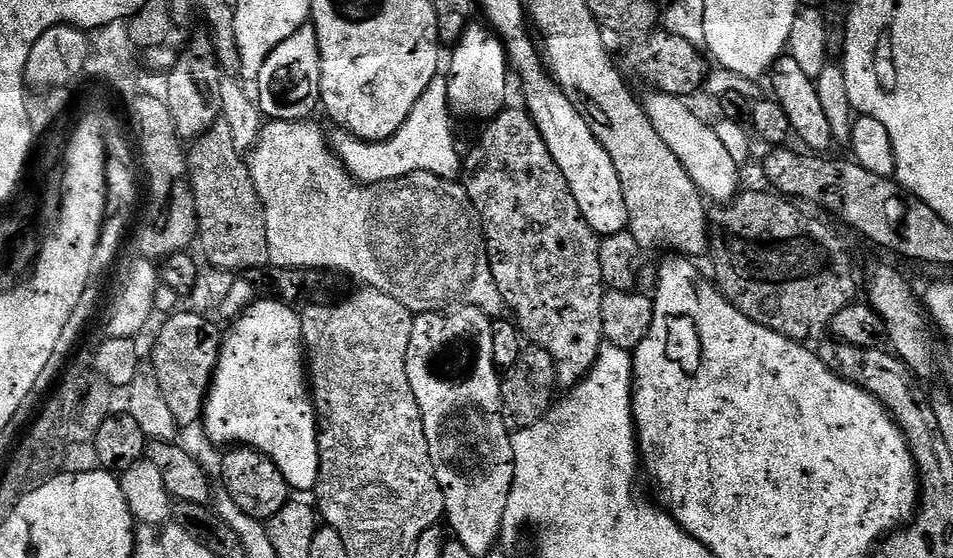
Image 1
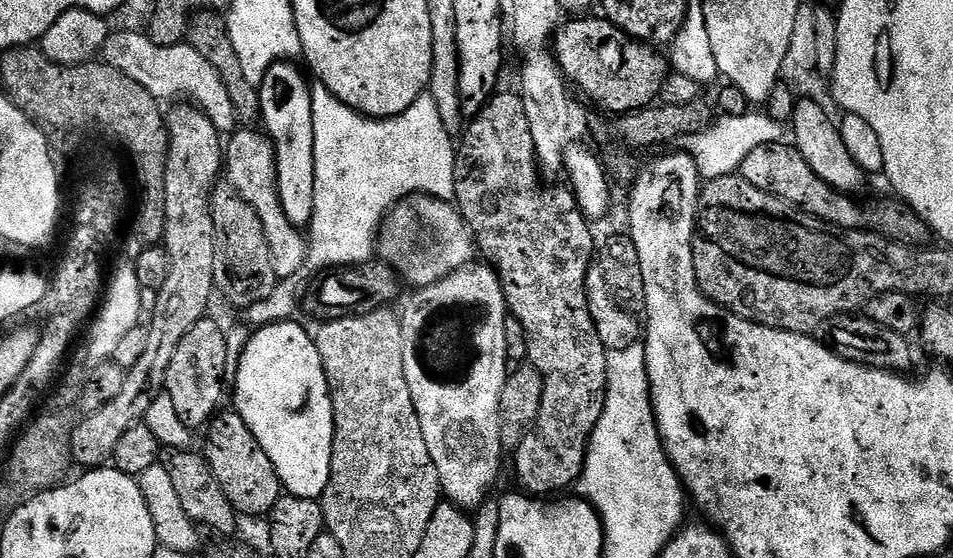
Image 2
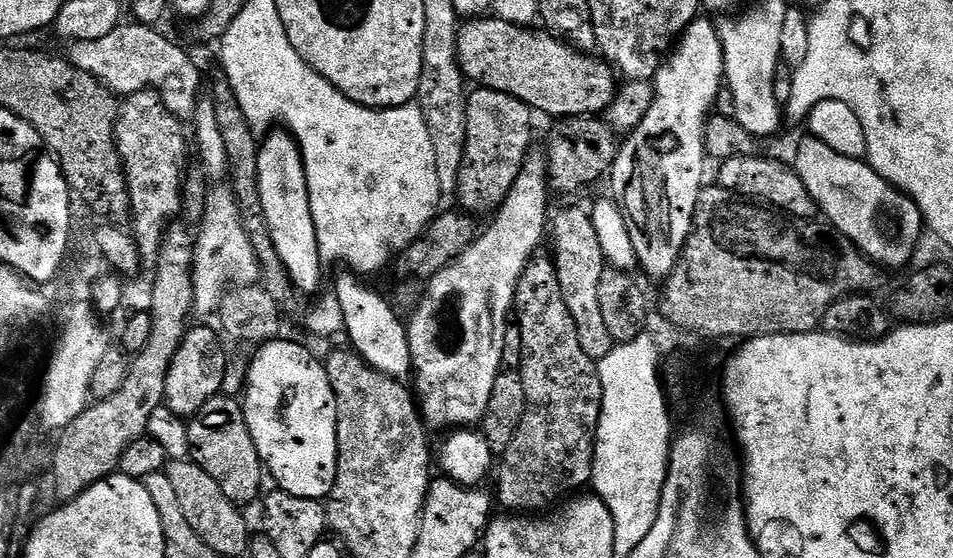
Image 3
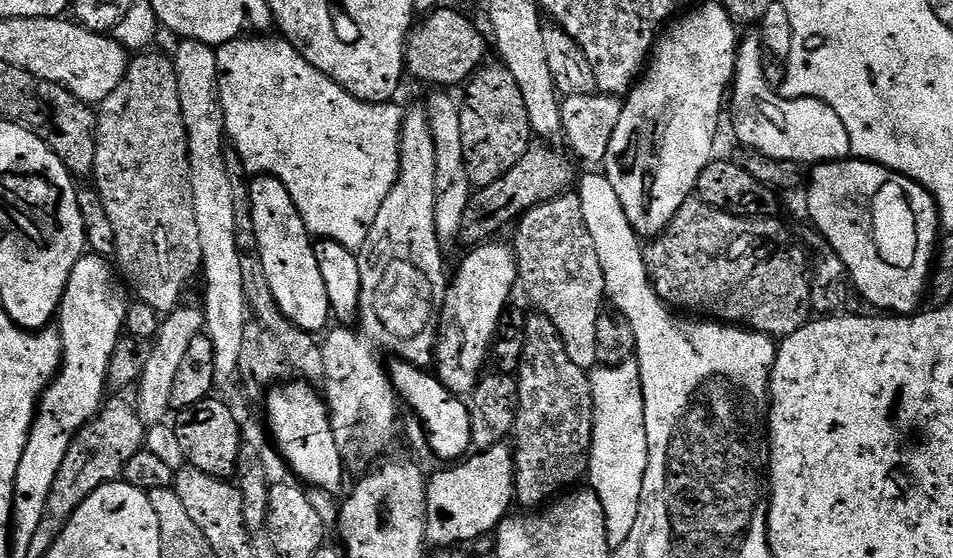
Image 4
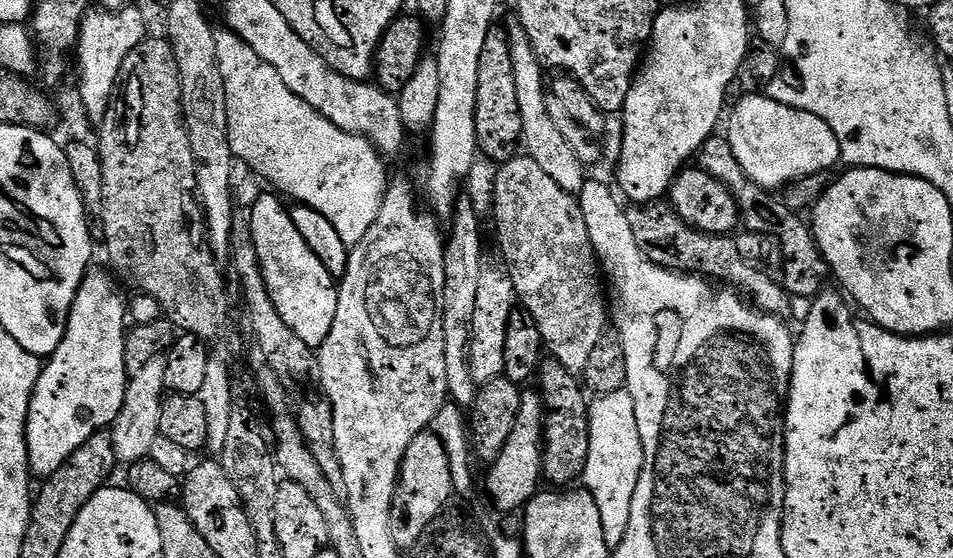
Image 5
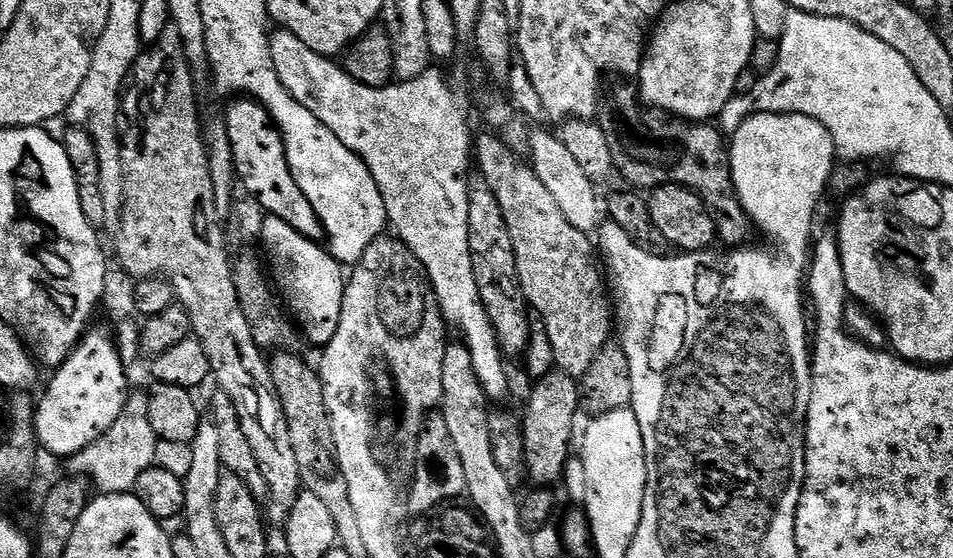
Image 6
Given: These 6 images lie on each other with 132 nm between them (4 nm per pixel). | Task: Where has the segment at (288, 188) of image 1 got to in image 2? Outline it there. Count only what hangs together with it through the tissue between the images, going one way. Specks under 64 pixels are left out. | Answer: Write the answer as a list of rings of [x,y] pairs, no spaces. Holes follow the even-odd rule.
[[[237,130],[227,137],[226,140],[226,180],[236,189],[238,195],[251,204],[253,210],[264,227],[266,242],[270,246],[270,262],[274,262],[274,274],[280,280],[291,280],[304,266],[304,259],[308,253],[306,236],[303,231],[297,230],[288,223],[284,211],[280,209],[280,199],[276,193],[276,151],[272,149],[271,139],[263,131]],[[417,194],[403,196],[384,217],[376,238],[376,252],[379,259],[386,261],[400,275],[405,285],[413,284],[411,287],[419,290],[446,278],[451,272],[469,267],[478,249],[475,240],[472,239],[472,231],[468,228],[455,203]]]

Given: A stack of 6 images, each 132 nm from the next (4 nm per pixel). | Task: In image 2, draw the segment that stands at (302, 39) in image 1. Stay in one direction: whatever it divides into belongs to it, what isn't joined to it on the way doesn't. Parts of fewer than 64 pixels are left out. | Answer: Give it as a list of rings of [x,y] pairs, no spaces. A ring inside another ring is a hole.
[[[290,62],[270,65],[258,91],[260,120],[276,151],[276,193],[280,209],[293,228],[304,230],[311,225],[314,214],[314,122],[310,84],[294,67]]]

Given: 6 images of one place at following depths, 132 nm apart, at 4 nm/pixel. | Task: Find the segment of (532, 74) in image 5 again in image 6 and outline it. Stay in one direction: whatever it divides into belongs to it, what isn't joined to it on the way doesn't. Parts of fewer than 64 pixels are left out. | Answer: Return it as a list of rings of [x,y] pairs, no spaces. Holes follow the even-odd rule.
[[[533,131],[528,138],[528,152],[532,156],[530,166],[536,171],[538,178],[542,178],[542,186],[550,190],[554,202],[558,202],[558,210],[566,214],[566,222],[582,232],[595,233],[602,220],[602,200],[596,197],[597,185],[586,178],[586,174],[582,174],[582,166],[578,166],[570,150],[566,150],[559,135],[555,131]]]

